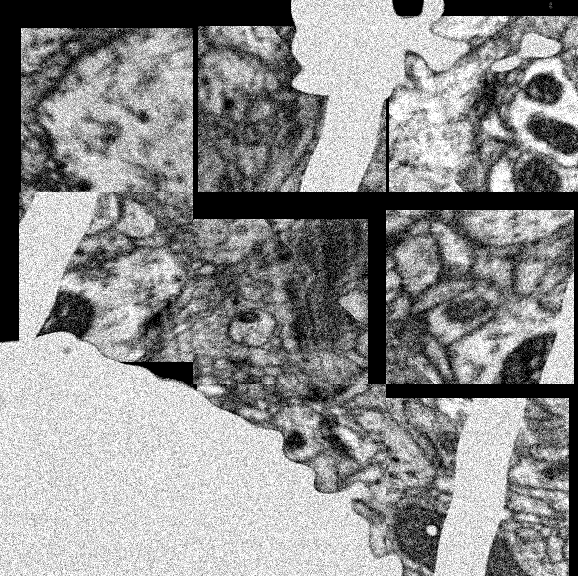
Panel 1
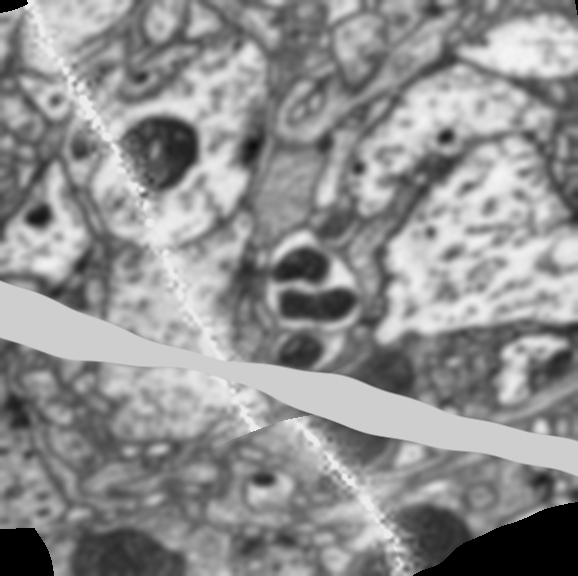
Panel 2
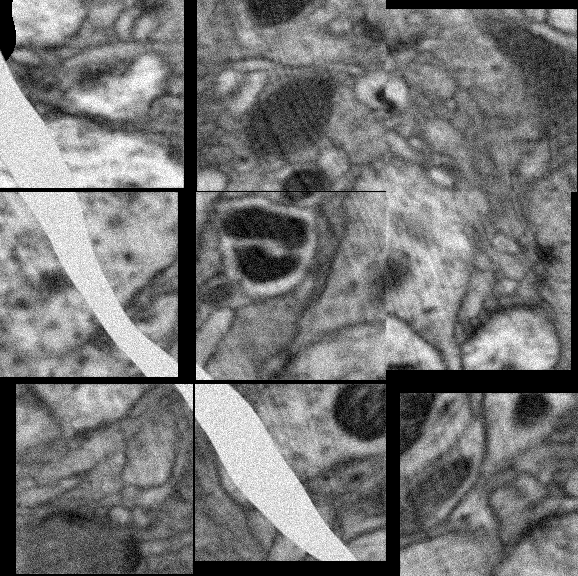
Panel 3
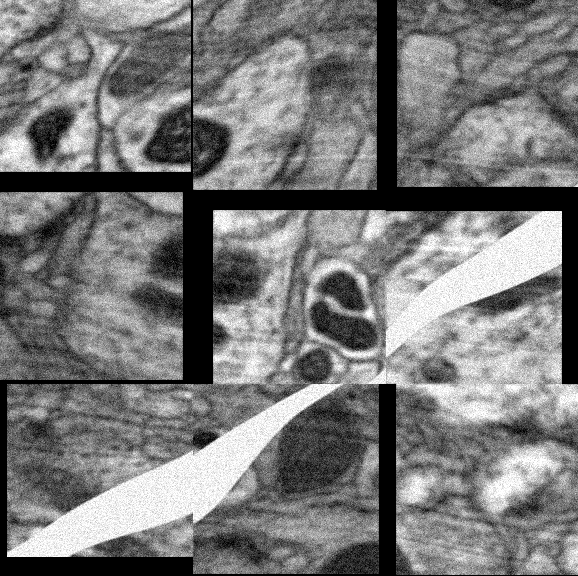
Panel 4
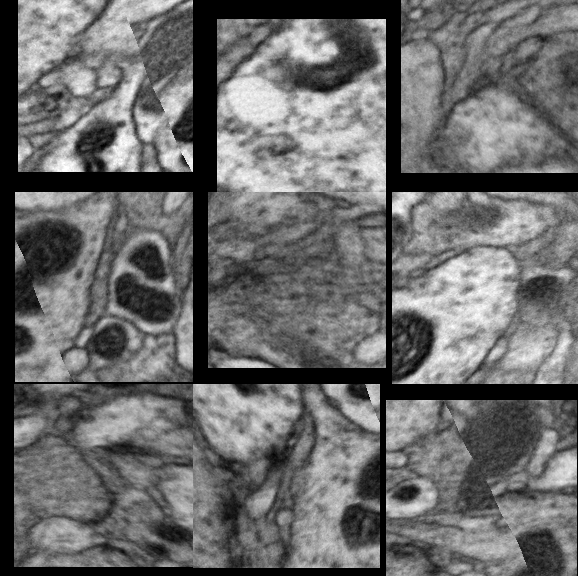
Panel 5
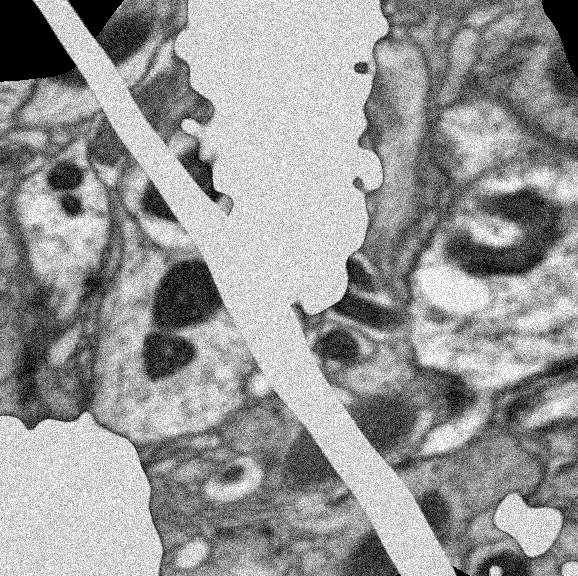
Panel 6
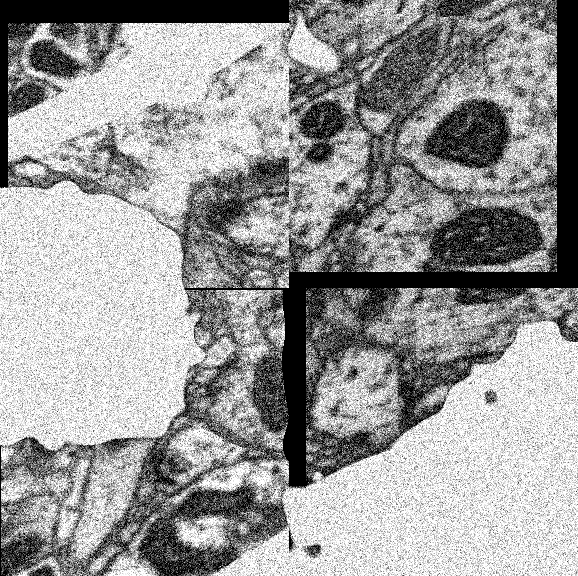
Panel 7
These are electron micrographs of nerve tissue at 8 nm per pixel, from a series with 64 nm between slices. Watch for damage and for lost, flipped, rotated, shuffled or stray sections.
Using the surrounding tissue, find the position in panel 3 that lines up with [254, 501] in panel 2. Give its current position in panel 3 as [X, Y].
[398, 84]

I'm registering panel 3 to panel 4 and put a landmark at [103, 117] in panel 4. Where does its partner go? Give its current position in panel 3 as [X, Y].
[478, 425]

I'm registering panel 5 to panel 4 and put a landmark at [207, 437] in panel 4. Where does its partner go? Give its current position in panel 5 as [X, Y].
[407, 491]

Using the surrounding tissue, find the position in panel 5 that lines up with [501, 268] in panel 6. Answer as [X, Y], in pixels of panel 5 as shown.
[310, 84]

